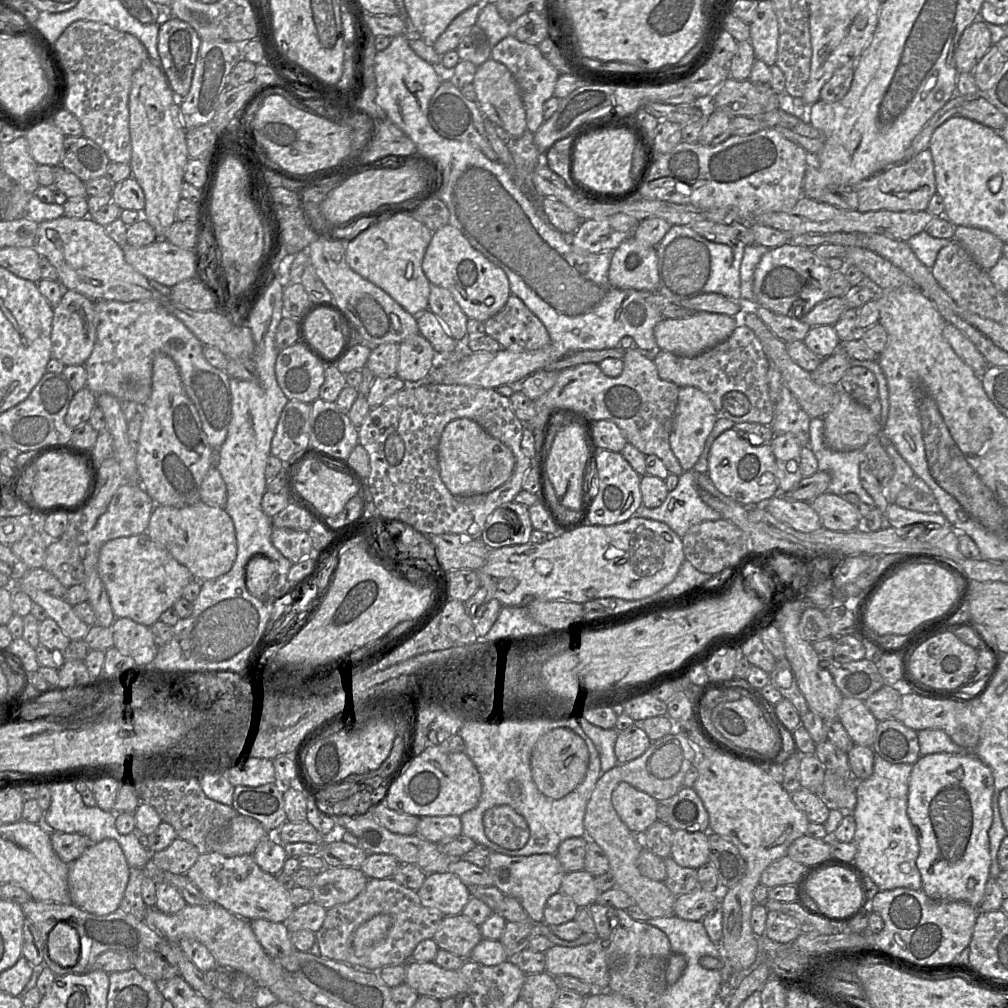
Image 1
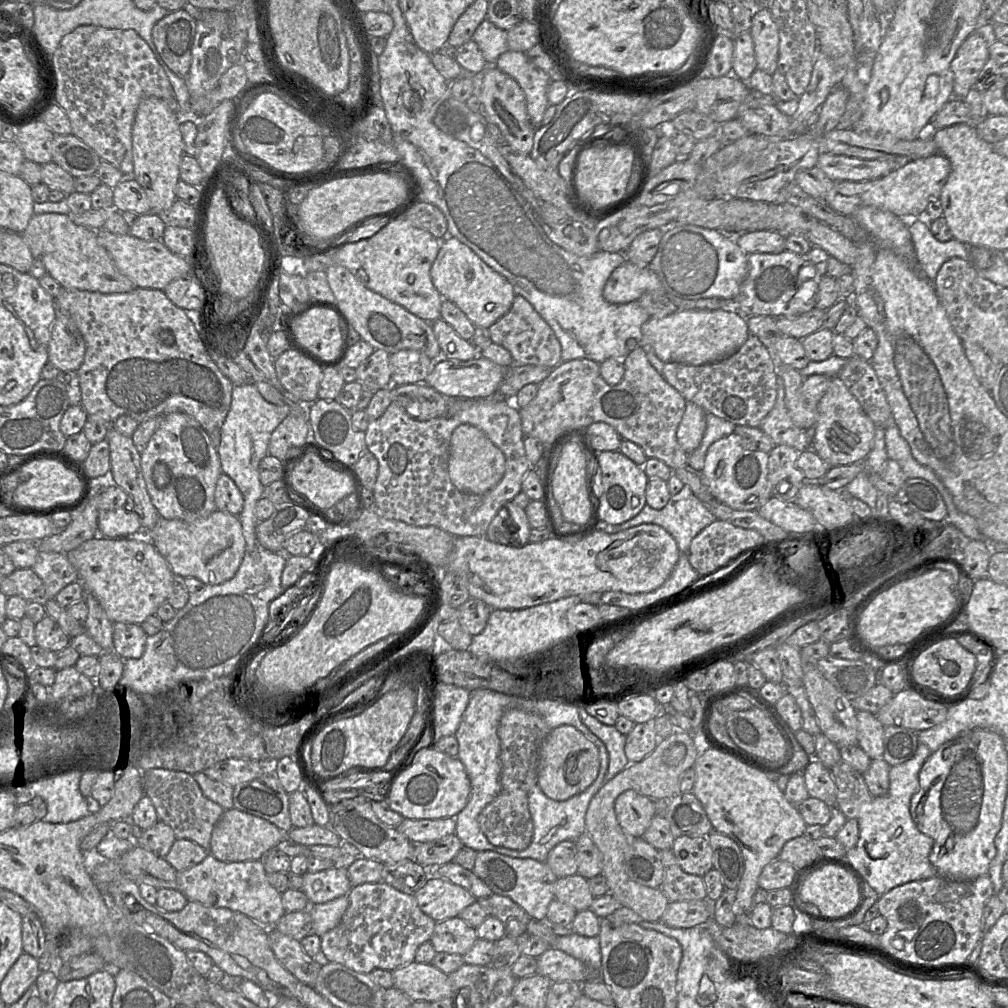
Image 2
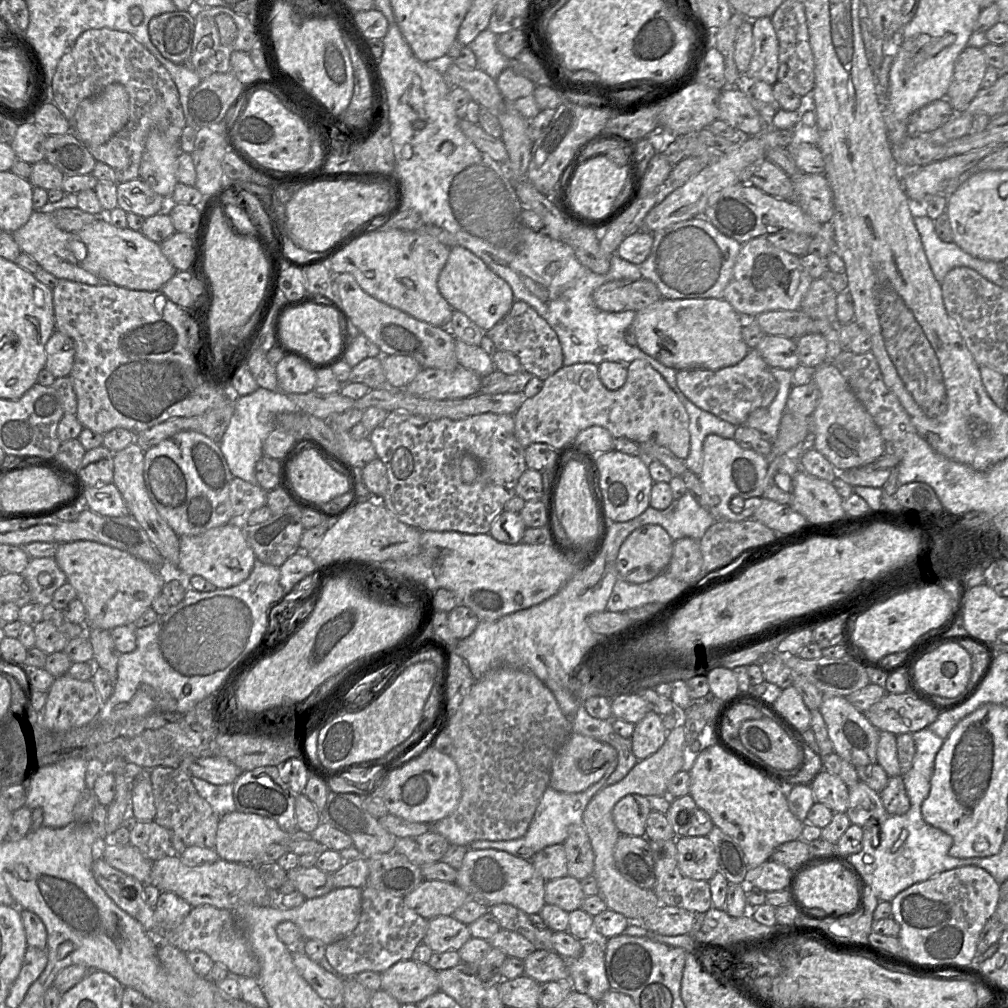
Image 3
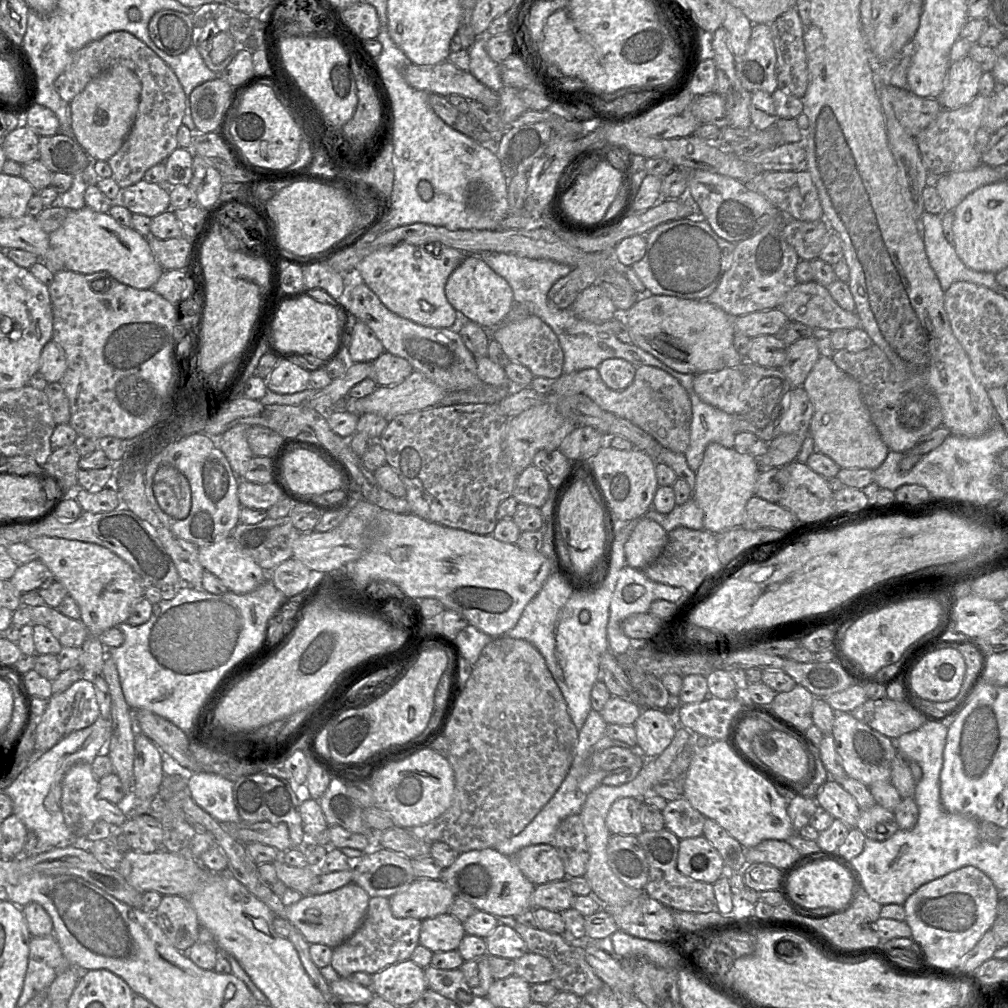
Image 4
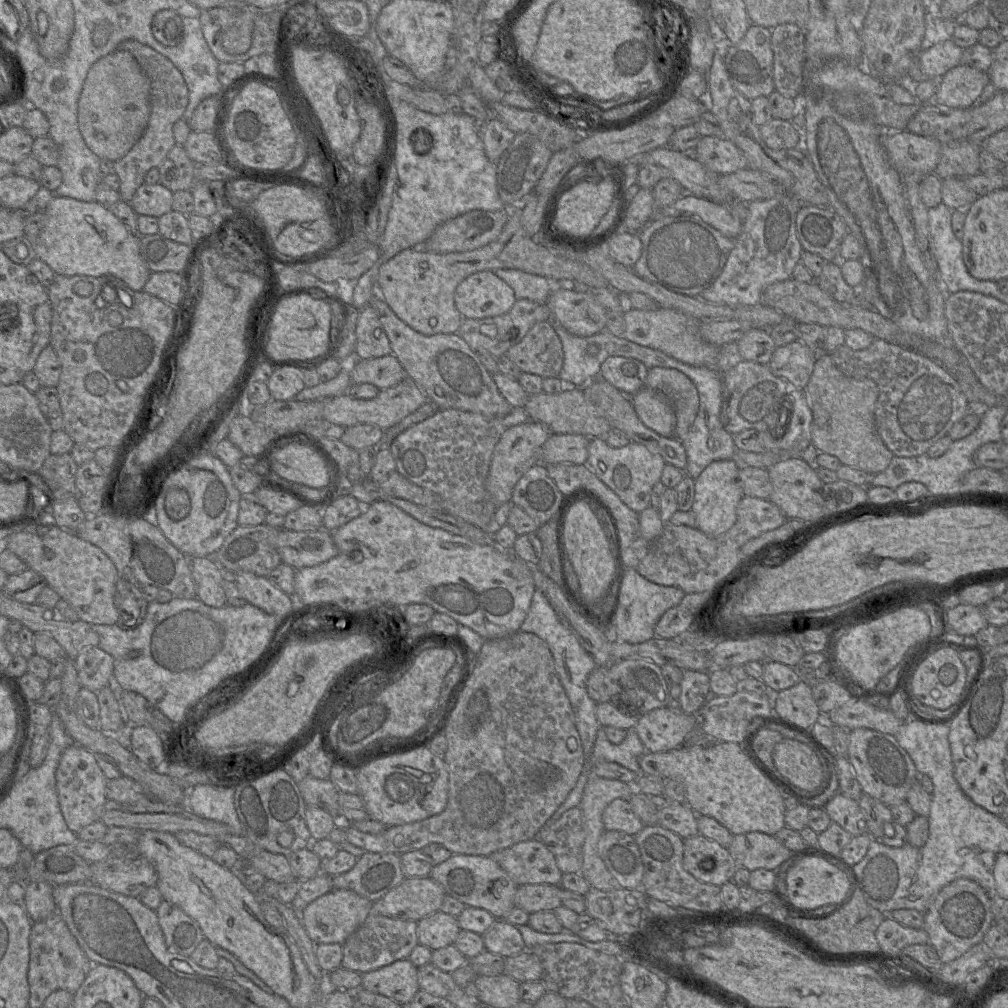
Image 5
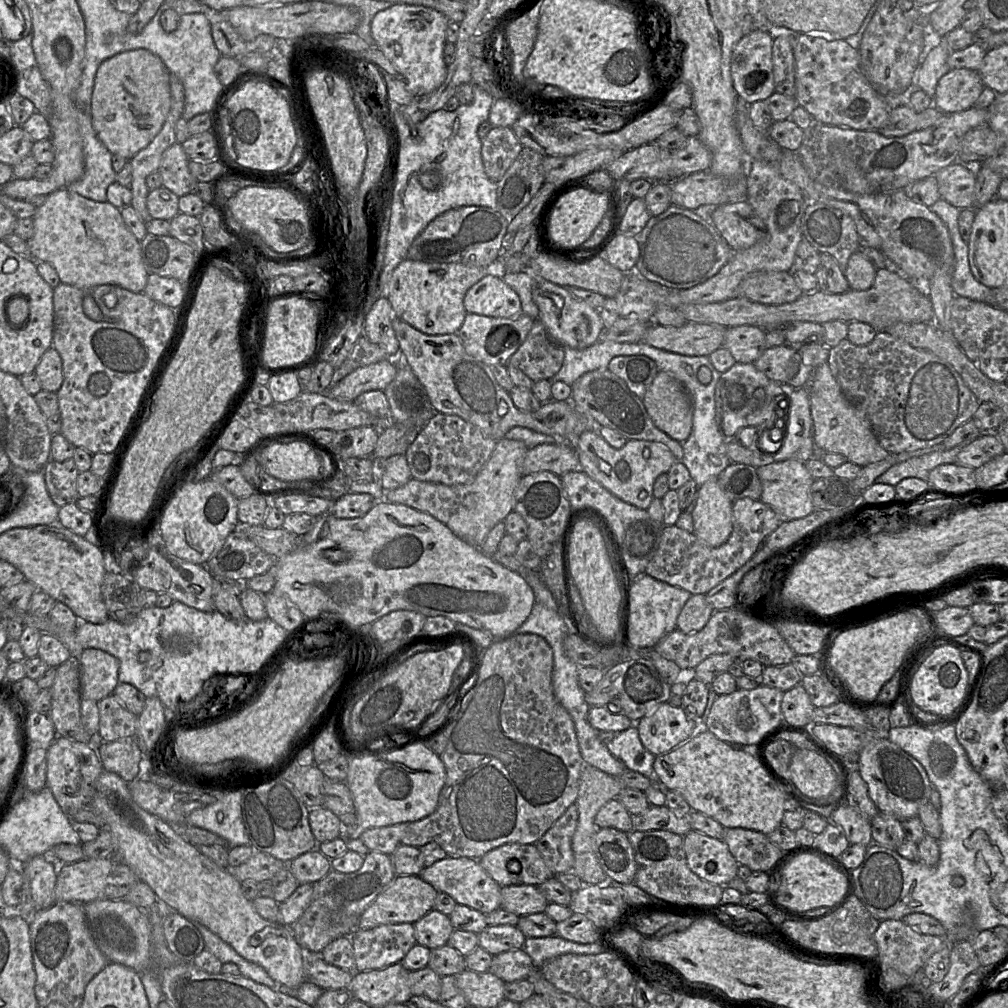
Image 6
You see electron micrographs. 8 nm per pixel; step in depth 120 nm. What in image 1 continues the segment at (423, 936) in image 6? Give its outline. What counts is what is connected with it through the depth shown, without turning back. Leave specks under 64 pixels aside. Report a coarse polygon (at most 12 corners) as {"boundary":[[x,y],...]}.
{"boundary":[[460,914],[445,916],[433,939],[439,949],[468,960],[483,937]]}

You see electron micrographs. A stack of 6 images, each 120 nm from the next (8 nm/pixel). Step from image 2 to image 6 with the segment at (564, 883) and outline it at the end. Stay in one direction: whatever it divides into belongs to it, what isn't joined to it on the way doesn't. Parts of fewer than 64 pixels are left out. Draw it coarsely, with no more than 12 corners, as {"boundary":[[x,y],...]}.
{"boundary":[[534,885],[501,889],[501,907],[519,917],[545,912]]}

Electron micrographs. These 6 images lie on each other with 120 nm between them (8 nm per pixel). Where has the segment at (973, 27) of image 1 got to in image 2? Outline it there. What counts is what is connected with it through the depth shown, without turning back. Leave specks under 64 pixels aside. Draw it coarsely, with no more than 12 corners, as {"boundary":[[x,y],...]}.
{"boundary":[[976,31],[951,62],[954,97],[975,87],[989,59],[989,44]]}

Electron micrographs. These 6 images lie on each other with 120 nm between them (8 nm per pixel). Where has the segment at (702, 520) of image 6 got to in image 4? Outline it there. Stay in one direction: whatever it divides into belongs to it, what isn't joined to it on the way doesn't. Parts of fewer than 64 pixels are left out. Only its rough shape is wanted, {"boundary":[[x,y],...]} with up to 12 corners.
{"boundary":[[710,443],[693,499],[704,529],[741,527],[761,467]]}

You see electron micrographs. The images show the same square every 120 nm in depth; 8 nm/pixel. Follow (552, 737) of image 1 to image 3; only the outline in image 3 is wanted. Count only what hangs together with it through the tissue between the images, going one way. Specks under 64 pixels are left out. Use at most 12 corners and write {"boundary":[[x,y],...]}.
{"boundary":[[572,732],[549,787],[583,792],[617,760],[611,745]]}

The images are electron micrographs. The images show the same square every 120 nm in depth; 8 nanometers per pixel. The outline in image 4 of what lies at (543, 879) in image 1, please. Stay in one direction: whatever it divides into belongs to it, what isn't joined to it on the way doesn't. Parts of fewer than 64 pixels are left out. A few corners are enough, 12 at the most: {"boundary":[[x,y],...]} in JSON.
{"boundary":[[494,848],[461,853],[439,879],[498,919],[532,909],[536,886]]}

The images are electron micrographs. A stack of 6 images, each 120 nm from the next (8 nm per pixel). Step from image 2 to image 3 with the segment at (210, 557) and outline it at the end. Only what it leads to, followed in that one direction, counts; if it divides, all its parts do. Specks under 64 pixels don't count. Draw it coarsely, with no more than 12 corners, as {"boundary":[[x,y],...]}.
{"boundary":[[242,522],[179,536],[177,568],[219,589],[246,580],[256,557]]}

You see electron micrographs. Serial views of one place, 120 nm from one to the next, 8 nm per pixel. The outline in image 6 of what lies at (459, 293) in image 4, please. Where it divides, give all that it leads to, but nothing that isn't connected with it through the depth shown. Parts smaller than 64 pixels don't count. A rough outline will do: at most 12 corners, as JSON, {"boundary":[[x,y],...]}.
{"boundary":[[490,273],[470,287],[467,313],[517,319],[518,294]]}

